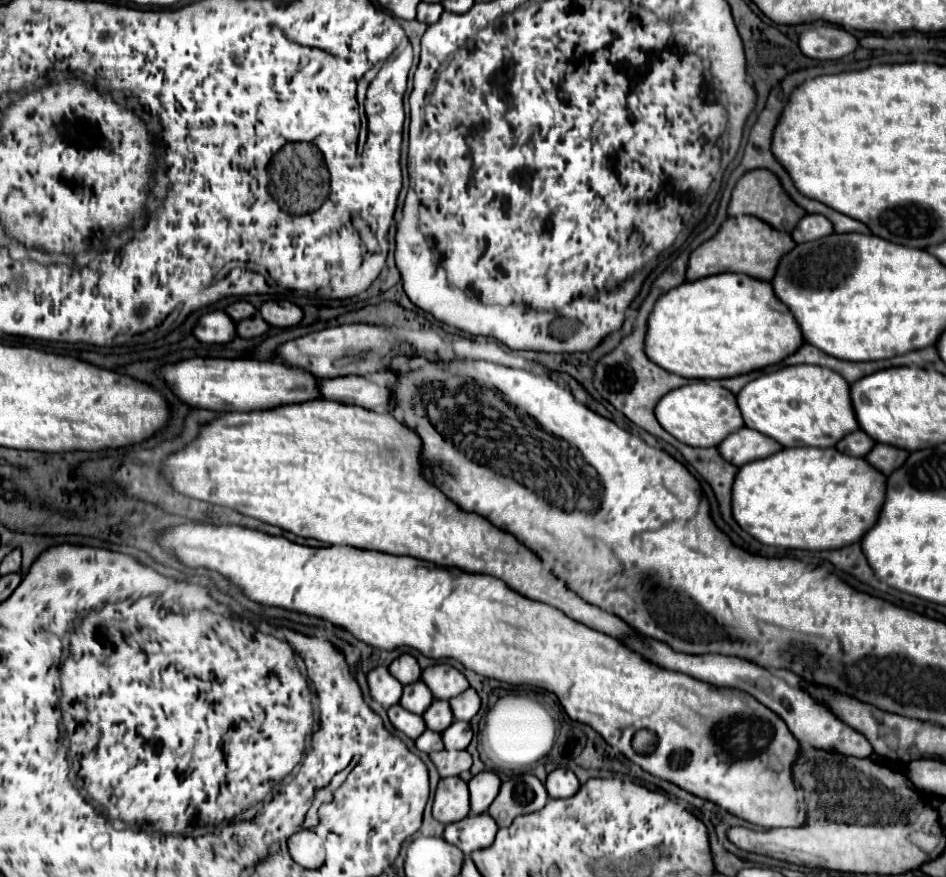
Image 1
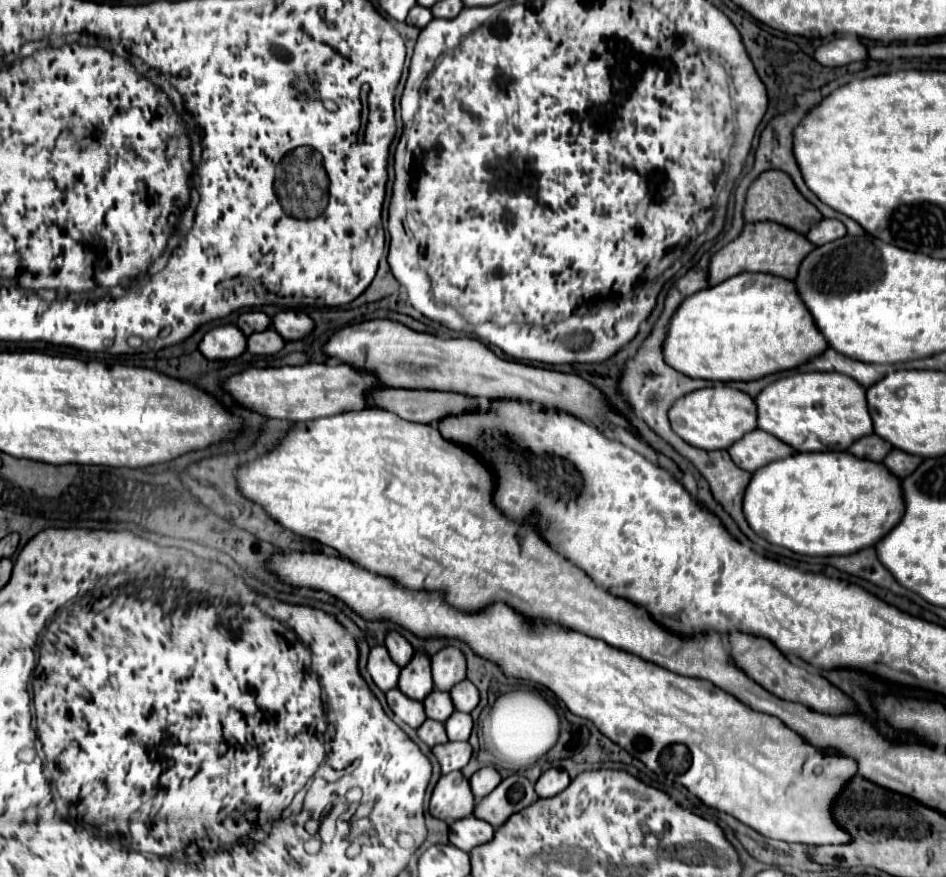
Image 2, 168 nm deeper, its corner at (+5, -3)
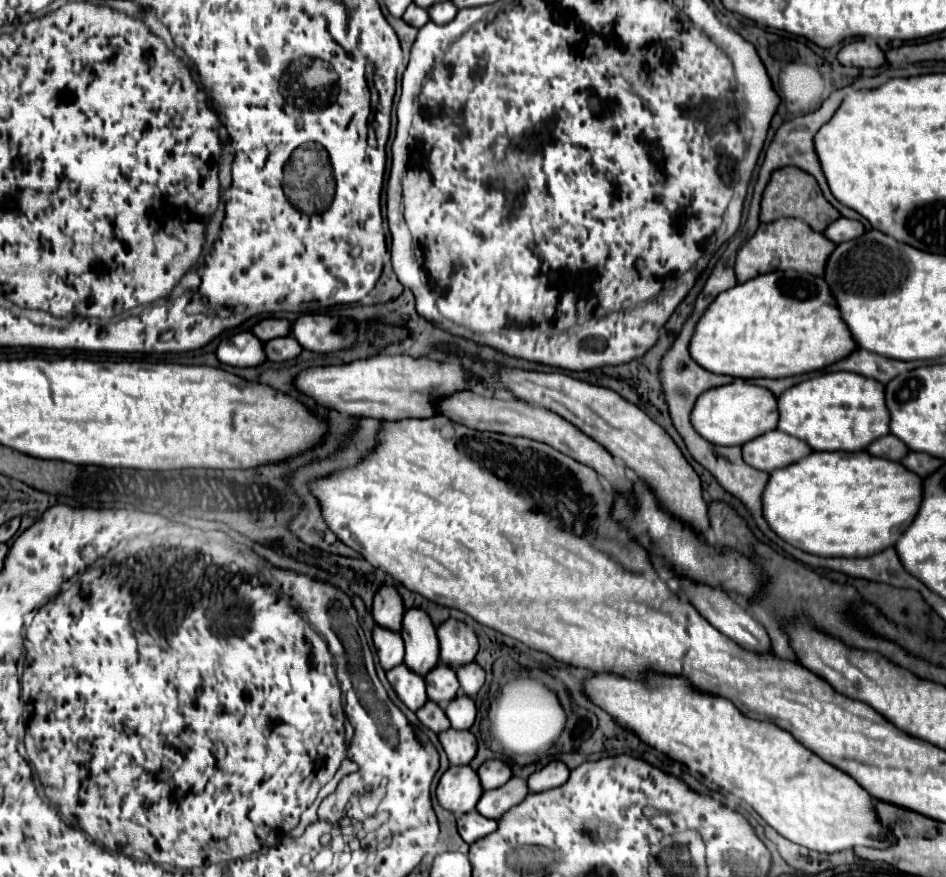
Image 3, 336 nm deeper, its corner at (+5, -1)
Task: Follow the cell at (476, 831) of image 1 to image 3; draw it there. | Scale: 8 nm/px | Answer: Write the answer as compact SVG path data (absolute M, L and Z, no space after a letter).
M471 810L471 812L463 814L463 816L459 816L457 828L459 828L461 838L467 844L473 844L475 840L479 840L479 838L495 832L497 830L497 822L491 820L491 818L481 816L477 810Z

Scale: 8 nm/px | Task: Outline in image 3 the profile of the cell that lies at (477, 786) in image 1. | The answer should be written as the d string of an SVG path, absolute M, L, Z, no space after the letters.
M487 760L487 762L483 762L483 764L479 766L477 774L479 774L481 786L483 786L485 790L499 788L499 786L503 786L503 784L513 776L511 766L509 766L507 762L503 762L503 760Z

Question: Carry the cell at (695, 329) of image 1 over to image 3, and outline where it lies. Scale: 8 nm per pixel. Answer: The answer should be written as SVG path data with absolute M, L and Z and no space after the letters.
M795 270L769 272L737 284L735 288L721 292L707 308L691 338L691 356L695 362L715 374L727 374L733 378L785 378L799 376L815 370L823 370L839 360L849 358L857 350L857 342L841 312L835 304L835 296L827 288L827 282L813 274L799 274Z

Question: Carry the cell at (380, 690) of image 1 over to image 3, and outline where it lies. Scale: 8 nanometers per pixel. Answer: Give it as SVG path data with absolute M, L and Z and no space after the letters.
M375 626L373 628L373 644L377 648L379 662L385 670L403 662L405 650L403 650L403 638L399 636L399 632L389 632L389 628Z

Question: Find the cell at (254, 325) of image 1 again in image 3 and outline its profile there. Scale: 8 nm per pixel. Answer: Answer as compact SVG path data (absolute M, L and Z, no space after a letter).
M285 336L285 338L275 338L265 342L265 354L271 362L287 362L293 360L301 354L301 346L293 336Z

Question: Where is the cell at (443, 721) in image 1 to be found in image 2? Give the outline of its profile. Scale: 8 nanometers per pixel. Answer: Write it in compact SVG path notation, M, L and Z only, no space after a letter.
M433 690L427 696L427 700L423 700L423 706L425 706L427 718L437 720L437 722L445 722L453 714L453 706L451 706L449 694L443 694L439 690Z

